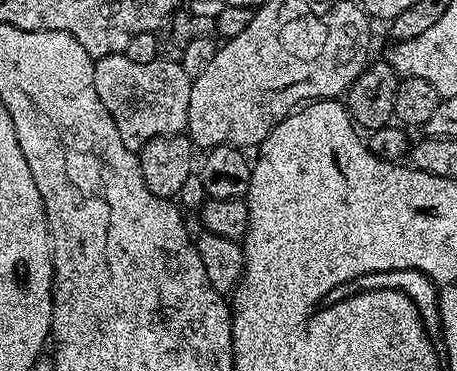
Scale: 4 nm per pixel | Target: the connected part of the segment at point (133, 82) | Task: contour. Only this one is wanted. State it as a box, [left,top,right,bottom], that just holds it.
[94,54,192,153]

